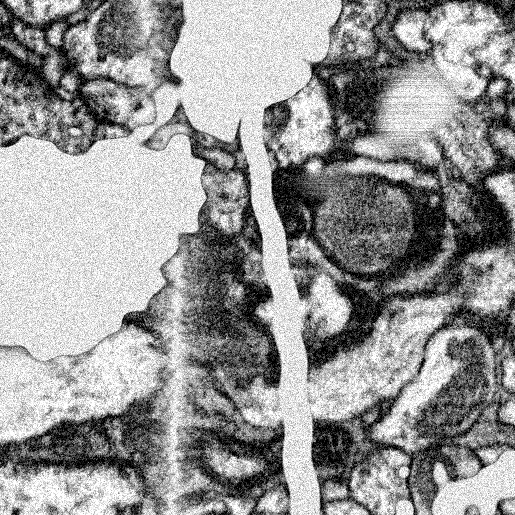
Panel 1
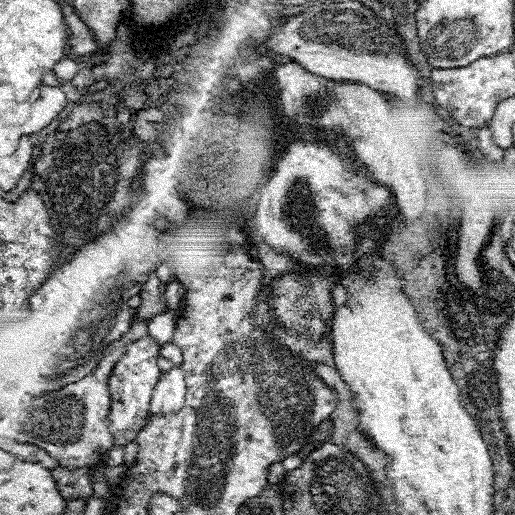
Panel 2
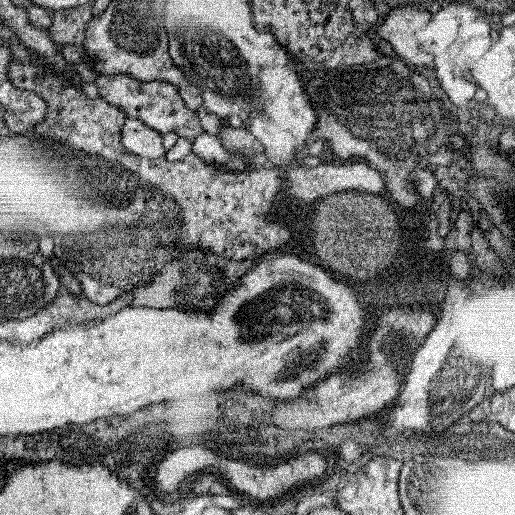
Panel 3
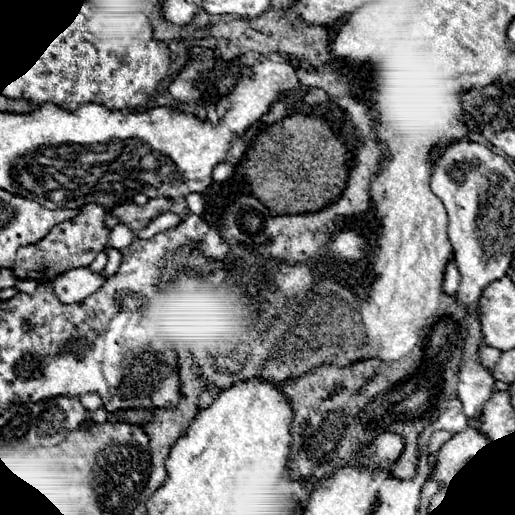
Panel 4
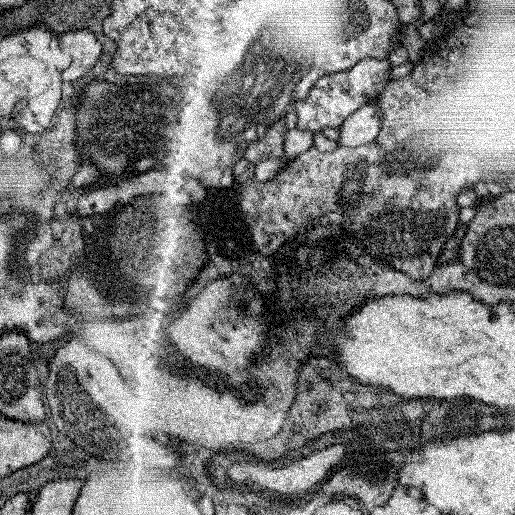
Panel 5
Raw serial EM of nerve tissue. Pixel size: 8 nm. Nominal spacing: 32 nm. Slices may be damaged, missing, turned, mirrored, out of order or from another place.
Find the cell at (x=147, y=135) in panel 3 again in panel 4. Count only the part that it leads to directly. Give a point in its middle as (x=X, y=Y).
(x=82, y=282)

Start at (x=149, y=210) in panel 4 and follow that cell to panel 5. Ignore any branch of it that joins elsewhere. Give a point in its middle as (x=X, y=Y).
(x=270, y=146)

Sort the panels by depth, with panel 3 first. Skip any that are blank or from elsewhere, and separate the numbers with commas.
3, 2, 5, 1, 4

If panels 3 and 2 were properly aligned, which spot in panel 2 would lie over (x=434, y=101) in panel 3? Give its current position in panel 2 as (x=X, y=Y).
(x=64, y=123)

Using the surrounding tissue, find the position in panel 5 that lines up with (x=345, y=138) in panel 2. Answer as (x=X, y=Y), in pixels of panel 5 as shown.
(x=178, y=382)

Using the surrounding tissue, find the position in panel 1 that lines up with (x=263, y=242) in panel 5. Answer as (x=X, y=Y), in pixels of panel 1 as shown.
(x=236, y=231)

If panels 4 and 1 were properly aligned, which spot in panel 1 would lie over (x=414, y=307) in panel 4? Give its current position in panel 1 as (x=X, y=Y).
(x=328, y=402)

